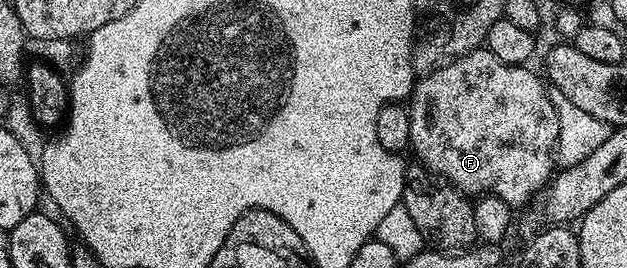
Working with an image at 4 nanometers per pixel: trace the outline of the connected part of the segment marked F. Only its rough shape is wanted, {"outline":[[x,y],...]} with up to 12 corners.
{"outline":[[485,47],[419,76],[417,164],[531,204],[560,135],[543,78]]}

